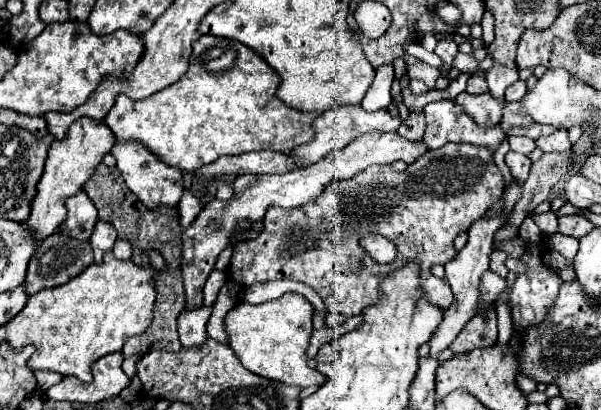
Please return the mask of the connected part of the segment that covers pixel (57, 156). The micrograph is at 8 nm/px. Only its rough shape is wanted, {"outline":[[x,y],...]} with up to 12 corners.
{"outline":[[81,117],[53,141],[29,221],[35,239],[57,231],[65,199],[83,189],[115,143]]}

